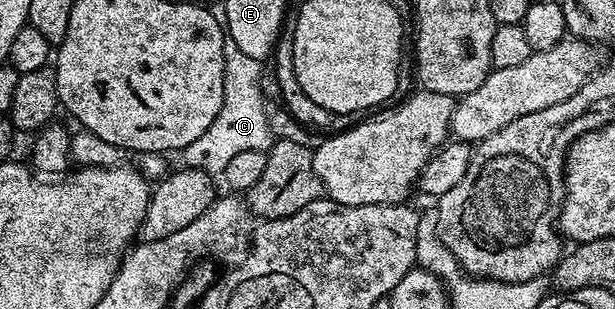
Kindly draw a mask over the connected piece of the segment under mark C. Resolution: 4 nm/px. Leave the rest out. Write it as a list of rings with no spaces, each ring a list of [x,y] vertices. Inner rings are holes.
[[[226,38],[223,45],[223,57],[225,58],[225,76],[223,77],[223,105],[219,109],[219,117],[196,141],[191,141],[179,152],[180,162],[186,167],[194,167],[205,171],[214,177],[220,176],[227,169],[227,164],[238,153],[244,153],[251,149],[259,149],[268,152],[275,140],[271,133],[271,125],[267,125],[267,109],[265,101],[266,92],[261,92],[261,67],[262,60],[255,57],[247,57],[235,41]]]

